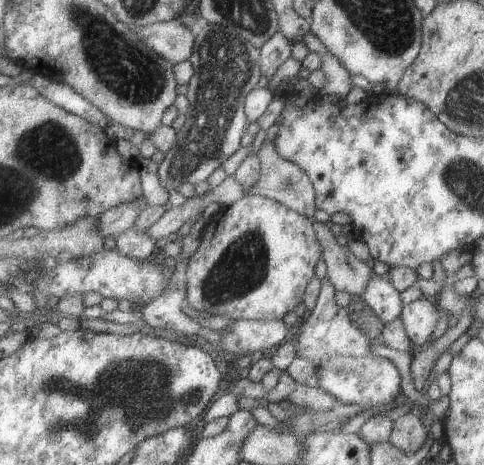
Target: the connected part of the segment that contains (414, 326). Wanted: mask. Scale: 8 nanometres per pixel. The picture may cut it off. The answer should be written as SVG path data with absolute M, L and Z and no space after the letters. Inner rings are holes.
M423 297L404 306L402 317L414 345L425 346L431 342L431 334L443 311L436 299Z

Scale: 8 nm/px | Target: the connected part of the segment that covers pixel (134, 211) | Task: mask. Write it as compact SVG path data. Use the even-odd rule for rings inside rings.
M144 196L135 202L127 202L127 204L110 208L106 213L99 216L99 232L103 234L103 238L119 238L121 234L125 234L127 230L135 226L139 214L148 205Z

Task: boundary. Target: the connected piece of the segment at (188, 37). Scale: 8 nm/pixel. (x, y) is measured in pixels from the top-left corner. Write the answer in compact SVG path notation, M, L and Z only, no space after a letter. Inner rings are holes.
M181 19L153 23L147 26L137 26L135 29L137 36L143 39L147 46L151 45L153 50L156 50L157 53L162 54L167 60L174 62L174 64L190 60L193 54L197 31L192 31L188 26L185 26Z

